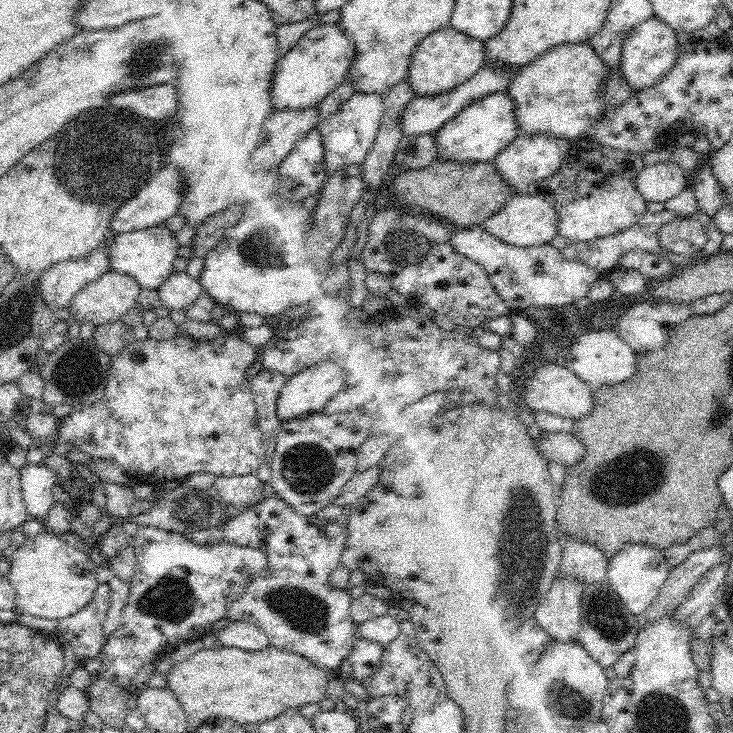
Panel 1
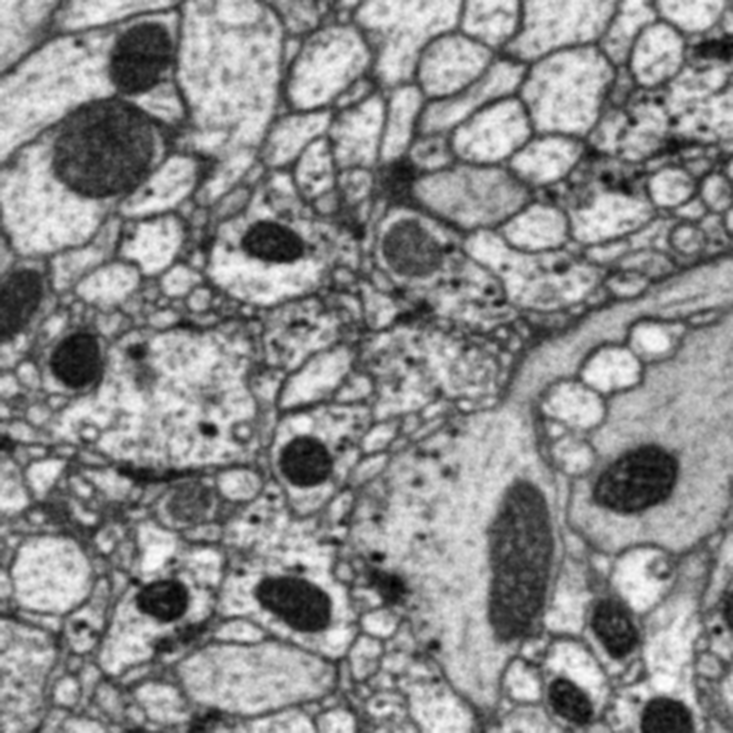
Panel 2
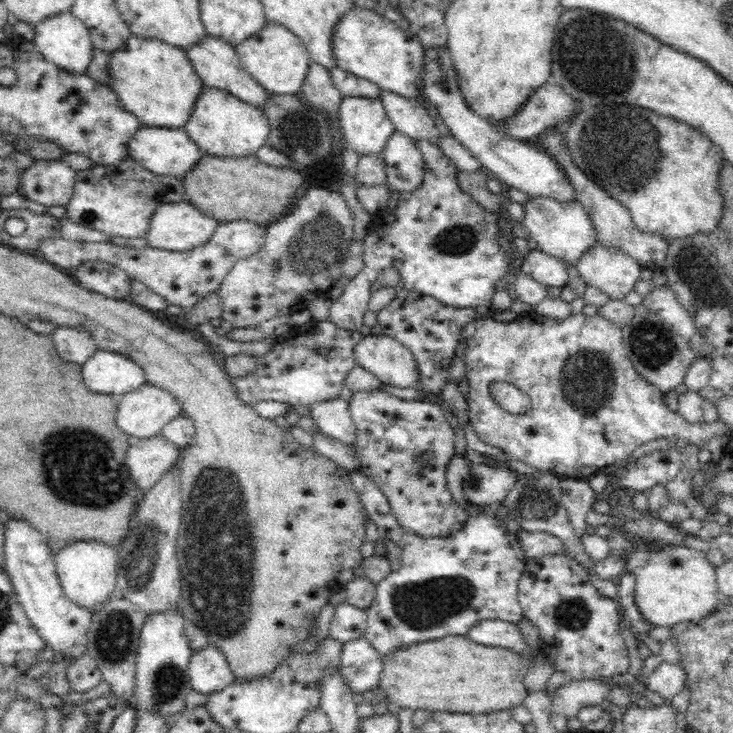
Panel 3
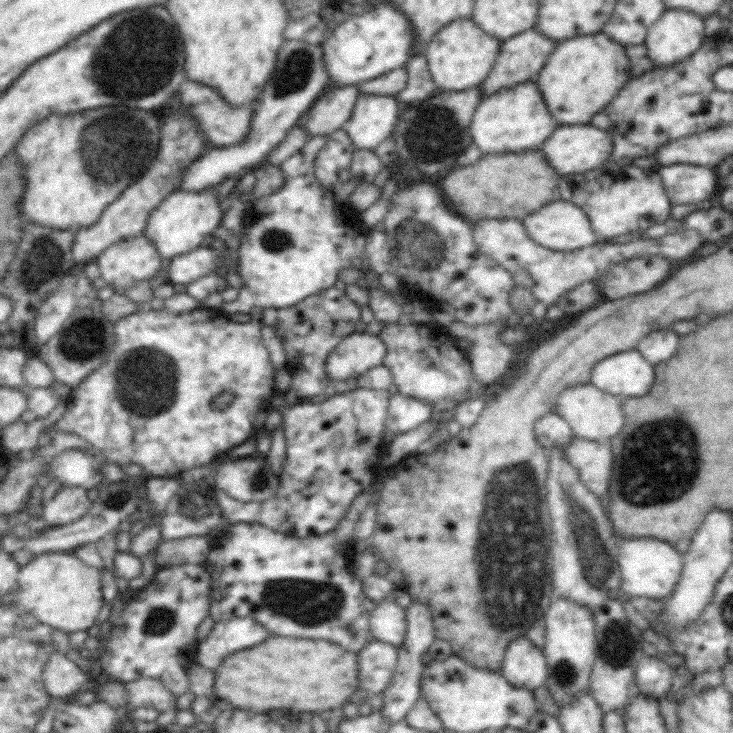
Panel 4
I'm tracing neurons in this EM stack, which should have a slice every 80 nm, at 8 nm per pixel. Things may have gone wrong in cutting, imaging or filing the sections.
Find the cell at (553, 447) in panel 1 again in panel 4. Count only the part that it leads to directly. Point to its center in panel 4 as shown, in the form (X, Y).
(593, 459)

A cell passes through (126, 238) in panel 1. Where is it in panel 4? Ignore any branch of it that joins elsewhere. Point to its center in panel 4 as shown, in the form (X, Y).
(184, 220)

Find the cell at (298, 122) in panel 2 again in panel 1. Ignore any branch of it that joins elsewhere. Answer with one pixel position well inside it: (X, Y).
(282, 130)

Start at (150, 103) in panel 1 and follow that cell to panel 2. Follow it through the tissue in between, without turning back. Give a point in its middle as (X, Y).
(162, 101)

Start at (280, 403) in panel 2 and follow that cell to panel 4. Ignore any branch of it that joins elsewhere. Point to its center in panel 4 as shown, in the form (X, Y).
(359, 353)

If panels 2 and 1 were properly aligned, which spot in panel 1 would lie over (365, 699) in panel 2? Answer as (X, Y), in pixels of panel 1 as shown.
(368, 705)

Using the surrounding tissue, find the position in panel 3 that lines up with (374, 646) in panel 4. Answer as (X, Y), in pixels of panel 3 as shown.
(358, 646)

